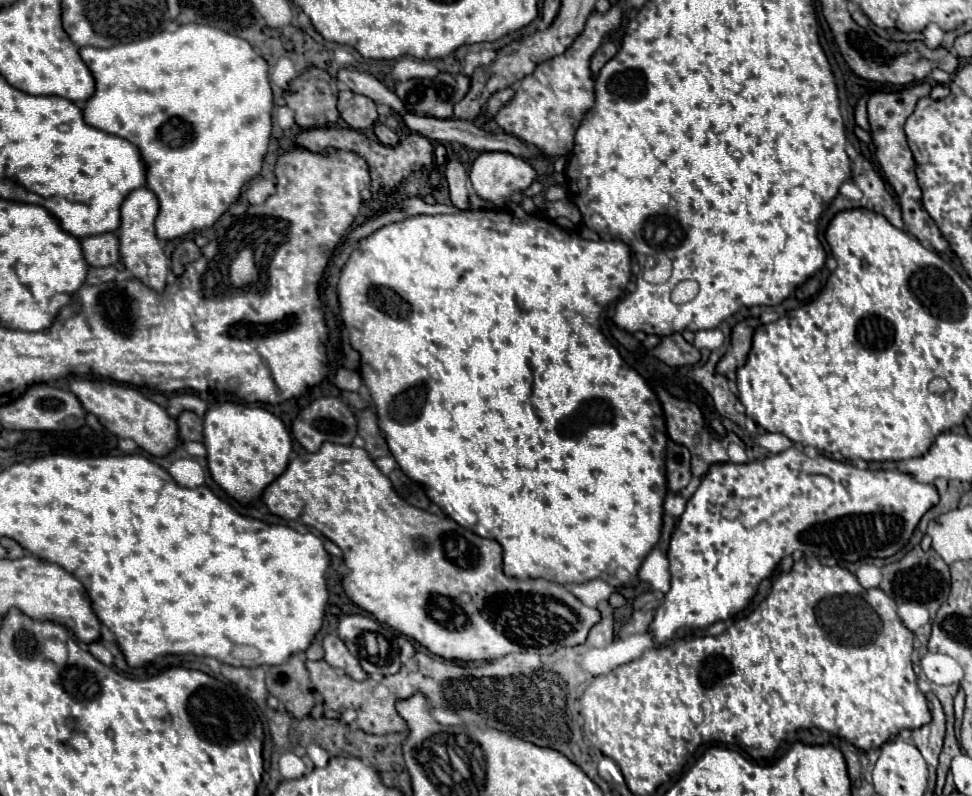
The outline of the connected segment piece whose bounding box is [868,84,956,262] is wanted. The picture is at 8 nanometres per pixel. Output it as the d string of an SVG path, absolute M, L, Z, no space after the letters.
M918 84L912 88L906 88L902 92L878 92L872 94L868 98L868 120L870 120L870 134L876 146L876 160L880 162L880 170L884 174L884 178L888 180L888 184L894 188L894 192L900 198L900 208L902 208L902 218L910 228L910 234L914 234L920 242L932 246L938 254L946 254L952 262L956 260L956 254L950 250L948 242L944 240L944 236L940 234L936 222L930 218L930 214L924 210L922 206L922 192L916 180L916 162L912 158L912 152L908 148L906 142L906 134L904 134L904 122L906 118L914 112L914 106L920 98L930 94L930 86L928 84Z

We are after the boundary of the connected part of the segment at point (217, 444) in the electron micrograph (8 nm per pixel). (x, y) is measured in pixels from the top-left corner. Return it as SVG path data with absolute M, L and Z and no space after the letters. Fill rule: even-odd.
M216 402L212 408L204 414L204 446L208 452L208 468L216 484L220 484L232 498L236 498L242 504L248 504L252 500L258 500L264 492L264 488L276 480L284 468L288 466L288 458L292 452L292 438L280 418L276 418L272 412L260 408L260 406L248 406L244 402Z

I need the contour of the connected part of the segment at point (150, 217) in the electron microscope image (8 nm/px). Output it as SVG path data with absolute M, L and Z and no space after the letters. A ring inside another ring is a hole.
M142 186L134 192L130 192L130 196L124 200L122 204L122 224L118 228L118 238L120 238L120 256L124 266L146 286L154 288L156 292L162 292L166 286L166 278L168 278L168 258L156 238L156 230L154 230L154 220L158 216L158 198L156 194Z

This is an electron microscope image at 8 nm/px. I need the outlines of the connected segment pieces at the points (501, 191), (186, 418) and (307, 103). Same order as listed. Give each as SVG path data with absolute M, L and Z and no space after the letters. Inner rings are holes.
M506 152L480 154L468 174L474 192L496 208L504 208L512 194L528 188L536 176L526 160L508 156Z
M184 410L176 418L176 424L178 424L178 438L180 440L196 440L196 442L202 440L202 420L198 414Z
M318 68L302 72L292 84L292 92L286 94L286 102L296 112L296 124L300 128L320 128L334 124L340 116L336 110L336 100L336 80Z

